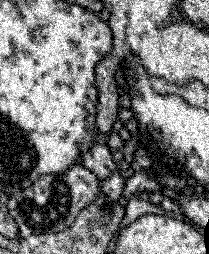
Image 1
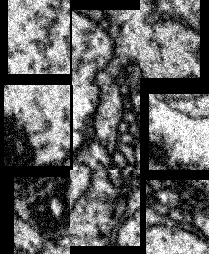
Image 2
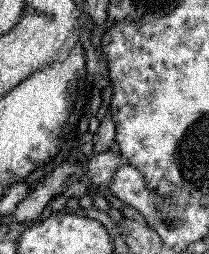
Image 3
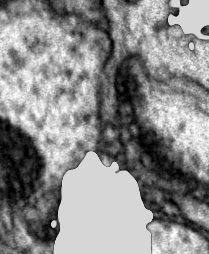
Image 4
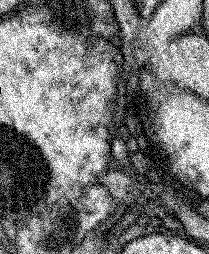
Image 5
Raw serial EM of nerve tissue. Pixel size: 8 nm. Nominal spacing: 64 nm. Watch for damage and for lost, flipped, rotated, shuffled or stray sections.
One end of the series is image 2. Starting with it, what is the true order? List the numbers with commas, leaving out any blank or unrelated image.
2, 1, 4, 5, 3

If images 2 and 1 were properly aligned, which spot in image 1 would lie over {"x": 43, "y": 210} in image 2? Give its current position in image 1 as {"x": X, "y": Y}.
{"x": 29, "y": 203}

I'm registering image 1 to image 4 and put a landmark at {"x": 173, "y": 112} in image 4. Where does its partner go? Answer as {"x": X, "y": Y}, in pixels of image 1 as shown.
{"x": 173, "y": 107}

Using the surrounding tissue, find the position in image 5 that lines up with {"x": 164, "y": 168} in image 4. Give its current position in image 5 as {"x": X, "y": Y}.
{"x": 169, "y": 183}

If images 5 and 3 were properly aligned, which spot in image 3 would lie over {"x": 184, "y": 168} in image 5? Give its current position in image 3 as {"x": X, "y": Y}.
{"x": 42, "y": 149}

